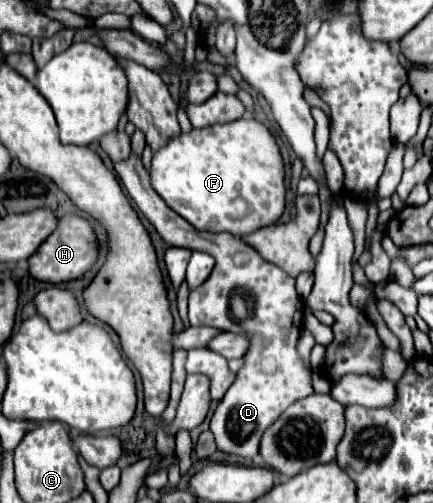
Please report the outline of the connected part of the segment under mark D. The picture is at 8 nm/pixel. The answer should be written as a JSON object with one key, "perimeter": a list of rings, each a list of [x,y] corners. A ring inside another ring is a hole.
{"perimeter":[[[130,155],[128,161],[116,163],[114,169],[116,169],[118,177],[122,179],[128,195],[134,199],[136,207],[156,227],[156,231],[160,233],[160,237],[168,245],[186,247],[190,251],[206,251],[206,253],[210,253],[216,259],[216,267],[214,267],[212,275],[202,285],[198,285],[198,287],[194,287],[190,291],[190,299],[188,299],[190,325],[208,325],[208,327],[220,327],[222,331],[244,333],[244,335],[250,337],[250,349],[248,349],[248,353],[244,357],[244,367],[236,375],[236,381],[232,383],[232,387],[226,391],[226,395],[218,403],[216,411],[212,413],[210,431],[214,433],[216,445],[222,451],[238,453],[238,455],[244,455],[244,457],[256,457],[258,451],[260,451],[260,439],[262,439],[264,431],[276,421],[276,417],[280,413],[284,413],[298,399],[304,399],[304,397],[314,393],[312,381],[310,381],[312,373],[302,365],[302,361],[298,357],[298,351],[296,351],[296,343],[298,343],[298,337],[300,337],[300,331],[302,331],[302,317],[304,317],[302,309],[304,309],[304,303],[302,303],[300,295],[294,289],[294,279],[290,275],[286,275],[280,267],[276,267],[274,263],[264,261],[254,251],[254,247],[250,247],[242,239],[238,239],[238,237],[234,237],[230,233],[198,231],[188,221],[184,221],[180,215],[176,215],[164,203],[164,199],[152,189],[150,175],[146,173],[140,157]]]}

